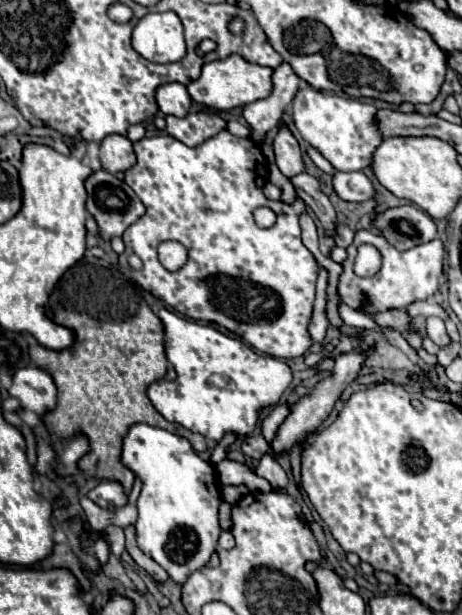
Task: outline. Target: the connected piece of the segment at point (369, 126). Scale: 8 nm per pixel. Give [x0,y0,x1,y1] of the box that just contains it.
[293,87,383,171]

